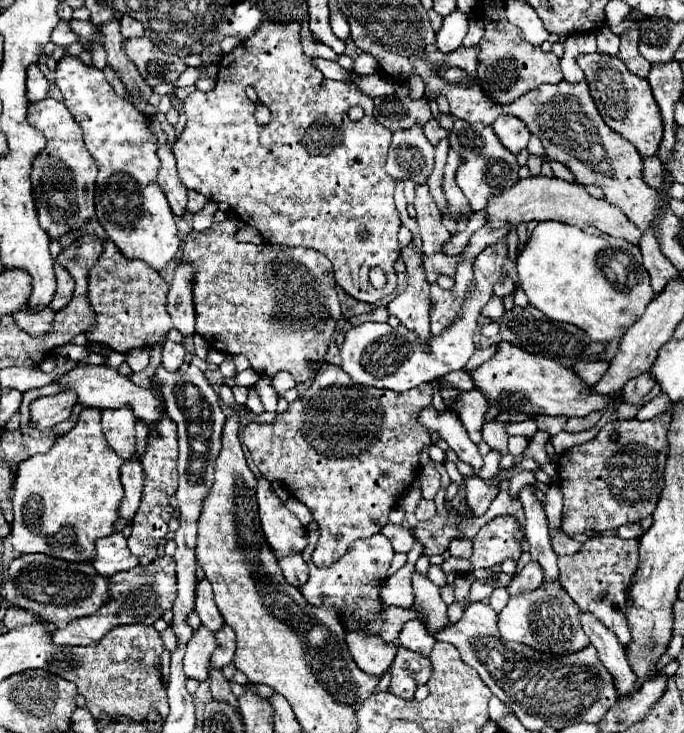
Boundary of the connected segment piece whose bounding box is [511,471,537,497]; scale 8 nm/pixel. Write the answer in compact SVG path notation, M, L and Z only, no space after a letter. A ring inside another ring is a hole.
M519 471L519 473L511 479L511 495L515 497L517 491L519 491L523 485L533 485L533 483L537 483L537 479L535 479L535 475L533 475L531 471Z

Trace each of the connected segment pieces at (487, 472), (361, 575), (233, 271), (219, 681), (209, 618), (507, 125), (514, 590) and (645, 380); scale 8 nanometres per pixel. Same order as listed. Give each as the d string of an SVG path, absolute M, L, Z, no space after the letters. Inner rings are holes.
M489 451L489 453L485 455L485 467L481 469L479 477L481 477L481 479L491 479L493 475L497 475L497 471L499 471L499 459L501 459L499 451Z
M309 531L309 545L303 551L303 559L309 567L309 581L301 589L303 597L311 605L319 605L319 607L321 605L331 605L331 607L335 607L347 631L363 629L367 633L379 633L379 627L381 627L379 613L385 609L385 605L379 599L379 591L387 581L387 569L389 569L391 559L393 559L391 543L381 533L365 537L365 539L357 539L349 545L347 553L339 561L335 561L331 567L319 569L311 561L311 553L317 545L317 539L319 539L319 533ZM359 619L369 619L371 623L367 627L359 627Z
M225 219L223 223L213 223L213 227L203 233L191 231L185 241L183 259L195 265L199 271L197 281L193 285L197 335L201 335L213 349L225 355L247 355L251 367L261 377L271 379L283 369L289 371L297 383L315 377L317 371L311 369L311 361L325 361L331 335L341 317L341 307L333 279L333 265L323 253L307 247L237 243L235 221Z
M209 669L209 677L211 677L211 695L213 695L213 699L237 705L237 697L231 693L229 681L223 677L223 671L221 669Z
M207 579L199 581L197 585L197 597L195 597L195 609L201 617L201 623L211 629L211 631L219 631L225 621L215 605L215 599L213 599L213 589L211 589L211 583Z
M501 115L493 123L493 131L497 133L503 147L507 147L515 155L527 147L529 137L531 137L527 125L521 119L513 117L513 115Z
M529 561L511 581L511 585L507 587L509 595L517 595L523 591L533 591L543 583L543 569L539 569L539 565L535 565L535 561Z
M643 373L631 381L627 381L627 385L623 387L623 399L627 403L633 403L633 405L641 405L643 403L643 397L653 389L655 381L649 373Z

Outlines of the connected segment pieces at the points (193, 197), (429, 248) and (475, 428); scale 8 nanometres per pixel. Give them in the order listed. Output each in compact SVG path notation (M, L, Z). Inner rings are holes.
M188 190L187 197L187 211L189 211L189 213L197 213L201 211L201 207L207 203L207 199L195 190Z
M417 185L415 187L415 211L417 211L417 223L419 223L419 233L423 239L423 253L433 255L439 253L443 243L451 237L449 231L441 223L441 211L437 209L429 185Z
M477 389L475 391L463 391L455 401L455 411L459 413L469 437L475 443L481 441L481 425L483 425L487 409L489 409L487 399L483 399L483 395Z

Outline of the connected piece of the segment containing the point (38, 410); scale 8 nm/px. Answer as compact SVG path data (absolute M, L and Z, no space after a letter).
M63 391L63 393L51 395L51 397L39 397L29 407L31 421L39 429L55 427L57 423L71 417L71 411L73 411L75 403L77 403L75 393L71 393L71 391Z

